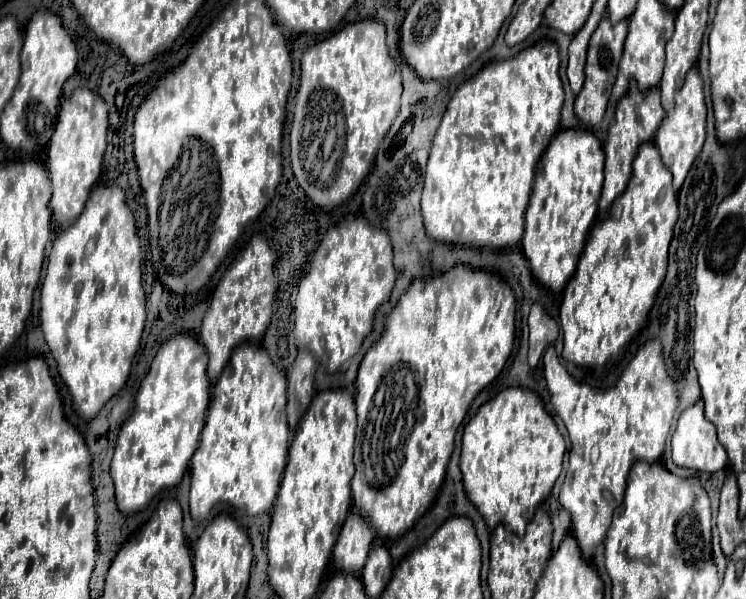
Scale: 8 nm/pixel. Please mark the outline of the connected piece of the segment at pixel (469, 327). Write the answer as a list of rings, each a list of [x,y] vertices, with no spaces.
[[[455,264],[447,272],[411,280],[395,308],[385,316],[381,338],[367,350],[357,372],[357,442],[353,506],[369,518],[375,532],[395,540],[431,506],[453,452],[455,432],[473,398],[501,372],[515,340],[515,296],[499,274]]]

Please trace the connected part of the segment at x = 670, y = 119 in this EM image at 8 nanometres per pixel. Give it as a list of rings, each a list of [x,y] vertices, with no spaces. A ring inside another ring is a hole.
[[[693,66],[687,72],[685,82],[675,96],[675,108],[671,112],[667,112],[667,116],[663,118],[663,122],[657,130],[657,136],[655,136],[655,146],[661,154],[661,160],[667,166],[667,170],[673,174],[675,190],[681,188],[695,156],[701,152],[701,146],[705,142],[705,126],[707,126],[707,106],[705,106],[705,98],[703,98],[703,80],[699,76],[697,66]]]

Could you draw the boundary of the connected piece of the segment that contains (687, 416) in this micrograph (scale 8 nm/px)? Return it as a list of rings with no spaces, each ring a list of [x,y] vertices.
[[[701,400],[695,402],[693,406],[689,406],[679,416],[677,428],[675,428],[673,438],[671,438],[671,446],[673,446],[673,462],[677,466],[691,468],[697,472],[717,472],[717,470],[723,470],[729,462],[725,448],[717,440],[715,426],[709,420],[705,420],[705,416],[703,416],[703,402]]]

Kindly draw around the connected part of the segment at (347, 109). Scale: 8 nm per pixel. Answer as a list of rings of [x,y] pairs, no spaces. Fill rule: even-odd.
[[[373,18],[347,24],[329,38],[313,44],[301,56],[301,82],[295,96],[295,114],[291,124],[291,166],[297,184],[319,208],[335,208],[345,202],[367,176],[375,152],[399,114],[403,94],[401,70],[389,54],[385,24]],[[315,88],[327,88],[343,100],[343,116],[347,116],[347,132],[343,132],[343,156],[335,160],[331,172],[315,168],[315,160],[303,156],[303,120],[307,120],[307,100]]]

